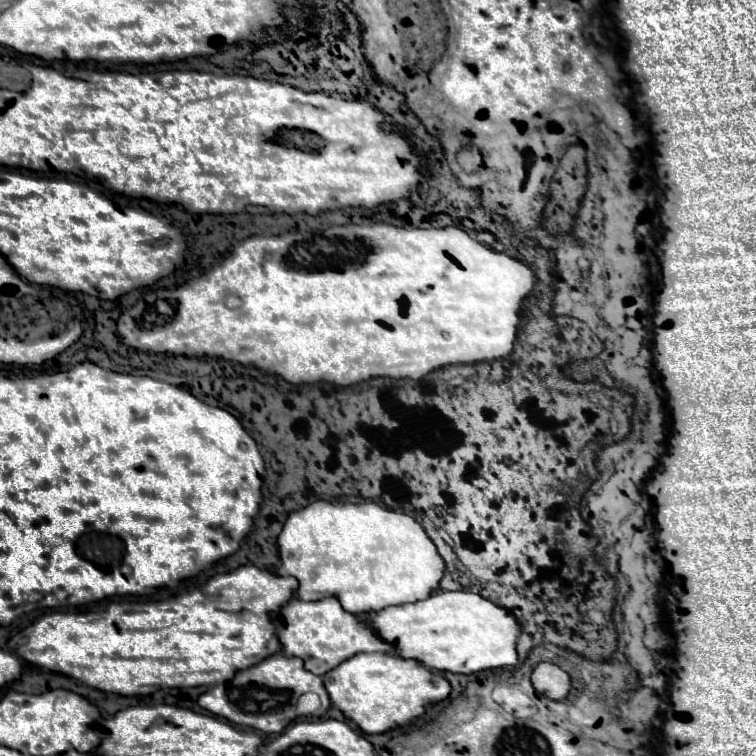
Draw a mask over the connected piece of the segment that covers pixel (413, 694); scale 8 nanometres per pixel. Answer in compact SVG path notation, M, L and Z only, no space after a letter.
M357 653L343 661L343 665L331 669L331 673L325 673L323 685L331 705L351 719L365 735L407 725L411 719L423 715L429 703L441 701L451 691L449 683L439 673L423 667L419 661L387 653Z

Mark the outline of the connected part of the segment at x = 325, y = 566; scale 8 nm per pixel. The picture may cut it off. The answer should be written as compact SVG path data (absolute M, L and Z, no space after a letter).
M313 501L307 507L293 511L277 537L279 563L275 573L281 577L295 577L299 587L295 597L301 601L319 601L325 597L335 597L347 613L365 615L381 611L389 605L413 603L427 599L431 591L437 589L443 577L445 563L439 557L433 541L427 537L425 529L409 515L381 507L373 501L369 503L333 503L333 501Z

